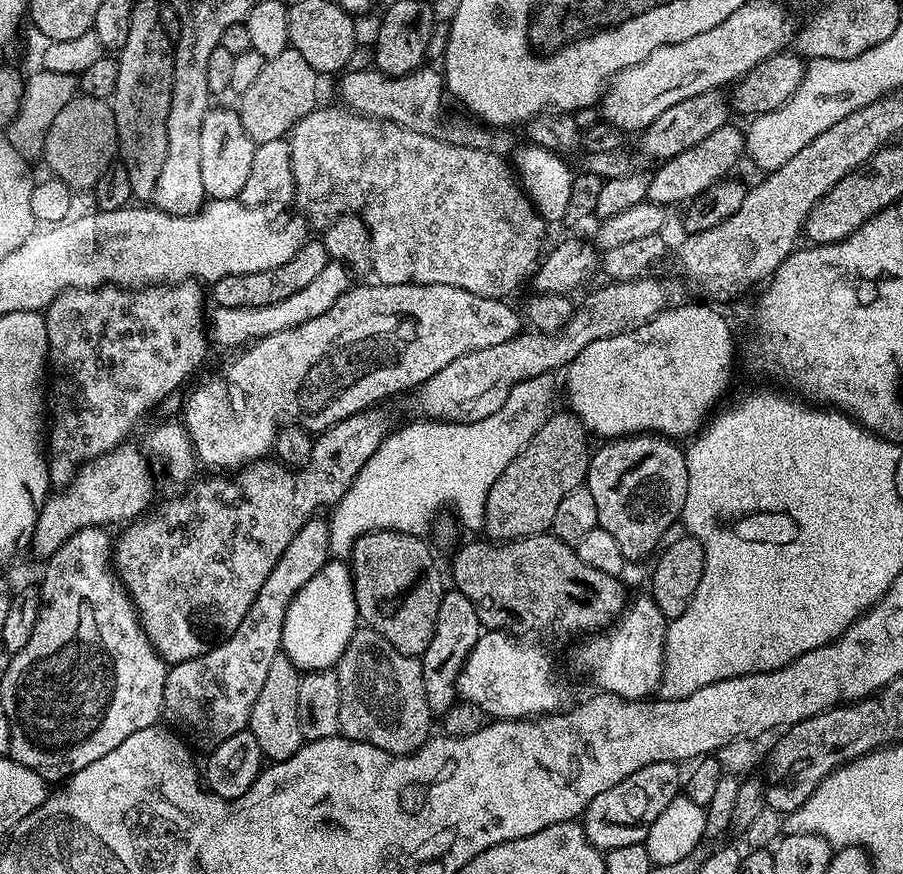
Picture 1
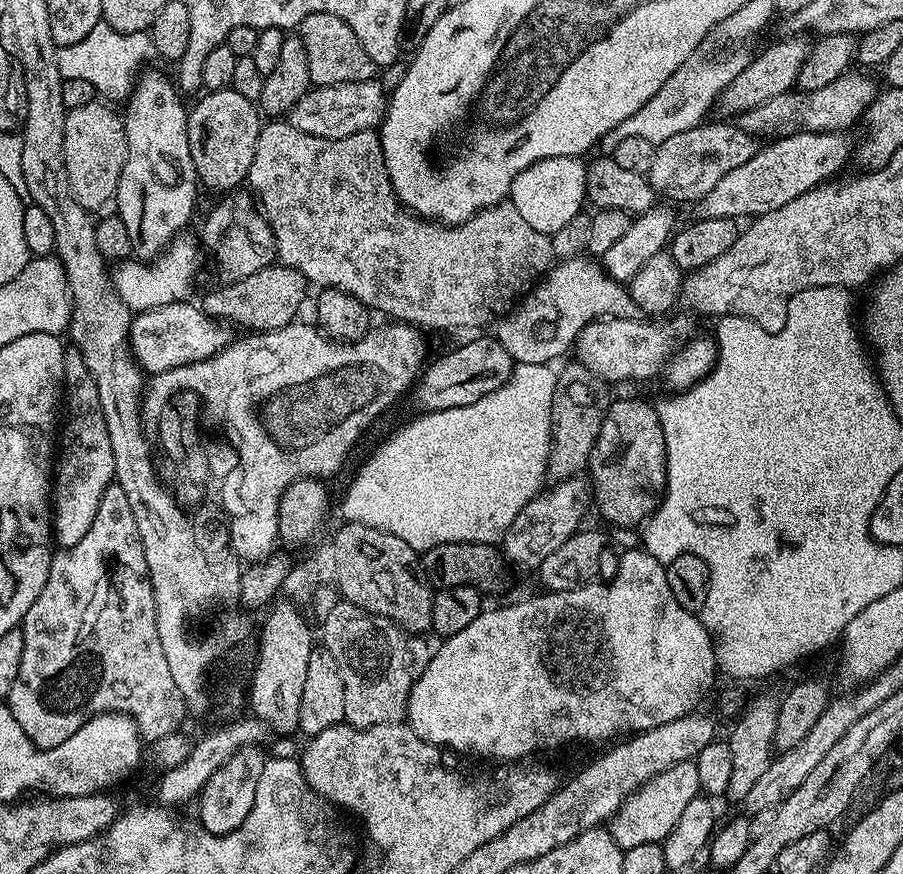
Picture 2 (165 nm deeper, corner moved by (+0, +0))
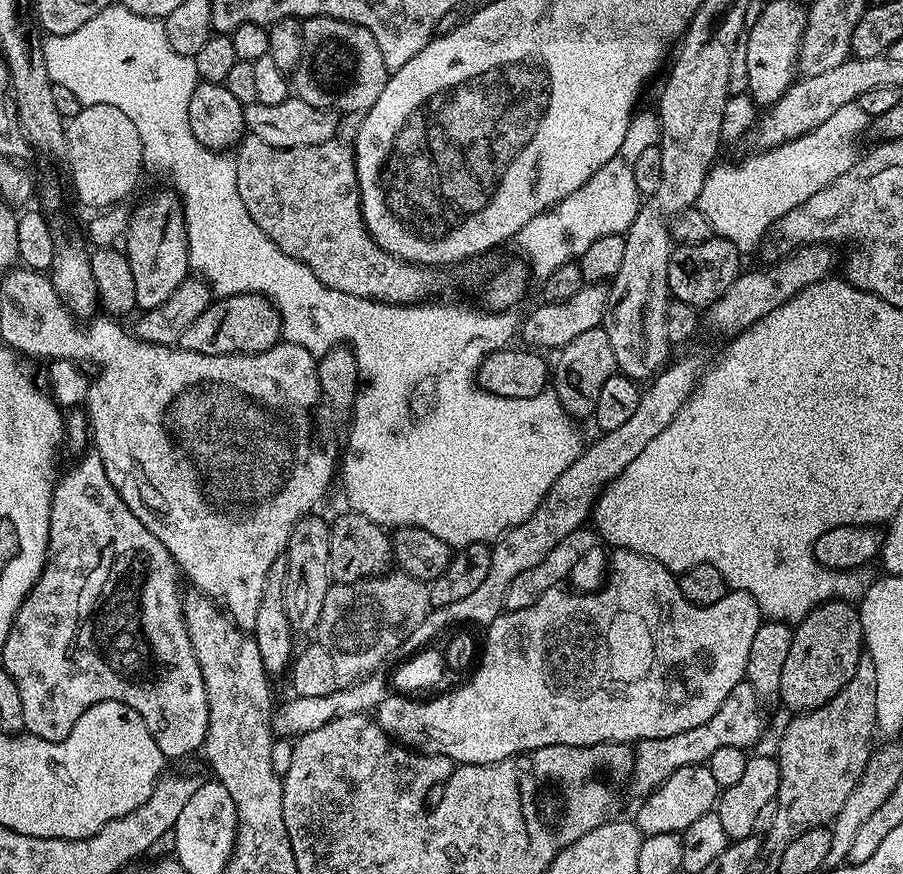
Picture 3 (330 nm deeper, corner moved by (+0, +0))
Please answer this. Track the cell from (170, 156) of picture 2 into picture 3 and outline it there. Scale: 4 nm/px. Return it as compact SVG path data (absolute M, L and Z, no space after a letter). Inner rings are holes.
M168 190L155 204L144 204L136 212L131 213L128 231L124 238L124 253L130 262L131 274L134 277L135 302L141 311L150 311L169 300L178 286L189 279L188 235L184 229L184 208L180 205L180 197Z

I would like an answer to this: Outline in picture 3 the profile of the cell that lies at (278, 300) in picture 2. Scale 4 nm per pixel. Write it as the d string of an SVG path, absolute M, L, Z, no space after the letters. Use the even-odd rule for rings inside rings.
M247 292L213 299L208 308L190 323L178 344L194 354L229 356L265 352L281 343L281 340L280 315L272 301L258 292Z

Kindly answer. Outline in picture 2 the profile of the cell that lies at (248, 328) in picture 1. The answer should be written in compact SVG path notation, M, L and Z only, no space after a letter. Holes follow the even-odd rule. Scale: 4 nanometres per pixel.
M192 302L167 304L133 315L130 347L141 369L145 373L155 374L217 356L230 343L228 331L227 323L208 316L203 307L196 305L195 308Z

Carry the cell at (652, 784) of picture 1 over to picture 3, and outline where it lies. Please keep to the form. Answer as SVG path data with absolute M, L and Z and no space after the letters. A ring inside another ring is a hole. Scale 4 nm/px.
M707 764L682 766L682 770L674 770L670 778L666 778L656 789L639 801L640 809L634 815L636 829L645 836L650 834L684 833L686 829L702 814L713 811L722 789L714 782L714 774L710 774Z

